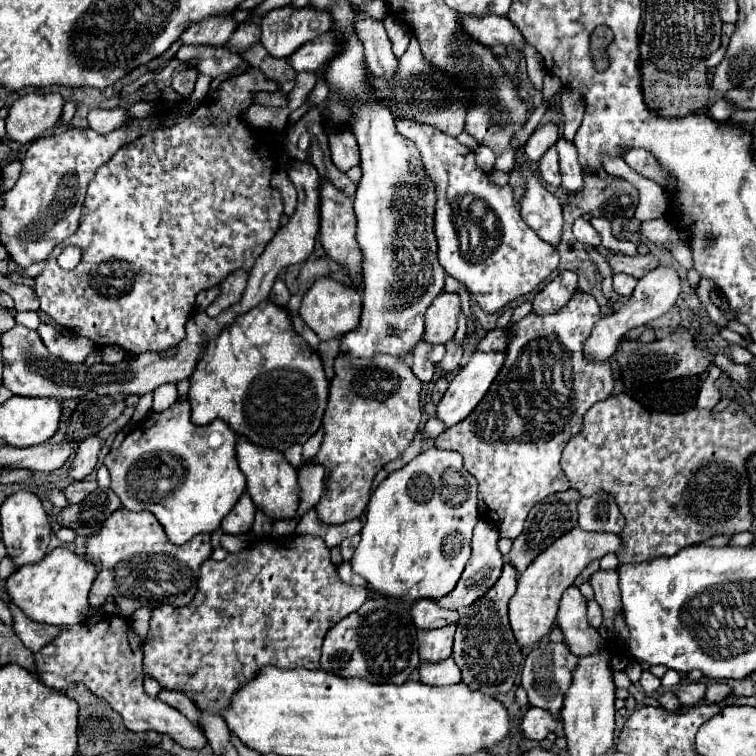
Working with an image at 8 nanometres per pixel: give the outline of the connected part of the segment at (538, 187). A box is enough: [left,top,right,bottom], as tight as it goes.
[515,165,563,247]

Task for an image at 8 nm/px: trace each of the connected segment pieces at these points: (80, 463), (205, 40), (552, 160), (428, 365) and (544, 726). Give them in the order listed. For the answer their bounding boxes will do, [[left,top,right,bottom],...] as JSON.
[[69,437,101,483],[181,17,237,45],[539,147,561,187],[411,341,435,383],[521,707,559,741]]

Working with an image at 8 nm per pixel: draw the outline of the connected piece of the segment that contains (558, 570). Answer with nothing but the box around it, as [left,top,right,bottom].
[509,527,621,647]

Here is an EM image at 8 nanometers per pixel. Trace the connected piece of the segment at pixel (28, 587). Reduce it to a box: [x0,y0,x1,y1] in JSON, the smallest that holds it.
[7,547,95,627]

